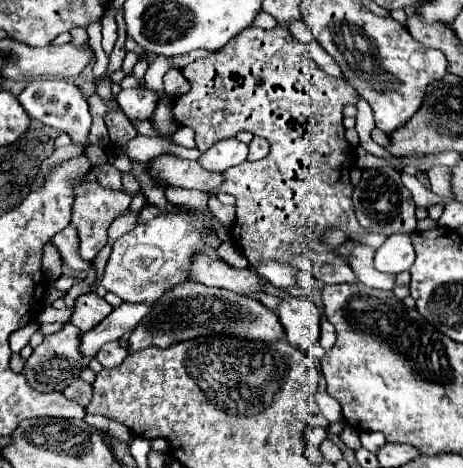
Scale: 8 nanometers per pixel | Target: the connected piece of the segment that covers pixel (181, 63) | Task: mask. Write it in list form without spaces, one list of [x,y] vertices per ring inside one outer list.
[[[200,50],[200,52],[190,52],[190,54],[184,54],[184,56],[172,58],[172,62],[174,62],[176,68],[184,68],[186,64],[190,64],[190,62],[194,62],[194,60],[198,60],[198,58],[206,58],[208,54],[212,54],[212,52],[204,52],[204,50]]]

